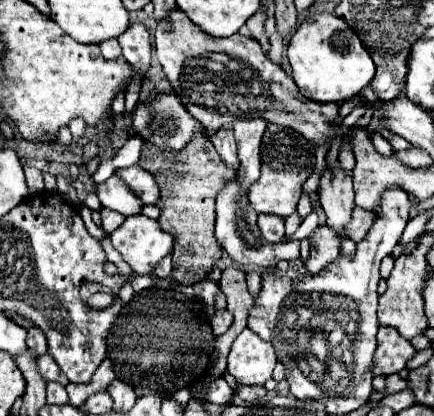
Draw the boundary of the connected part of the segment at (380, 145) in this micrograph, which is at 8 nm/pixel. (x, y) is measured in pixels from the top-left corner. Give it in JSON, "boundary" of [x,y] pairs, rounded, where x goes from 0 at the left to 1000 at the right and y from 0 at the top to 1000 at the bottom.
{"boundary":[[[862,320],[862,327],[855,327],[853,334],[864,353],[864,358],[880,373],[894,375],[906,368],[906,358],[899,344],[878,327],[876,320]]]}

